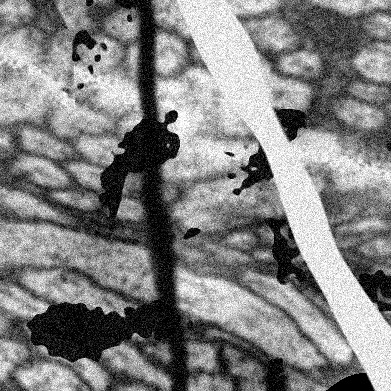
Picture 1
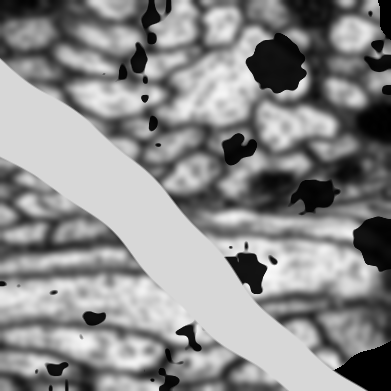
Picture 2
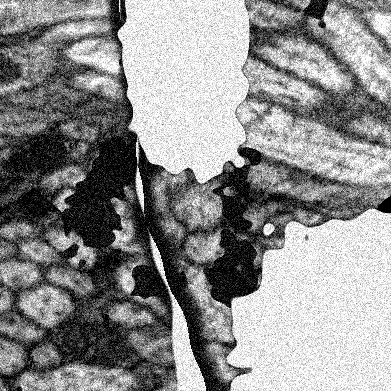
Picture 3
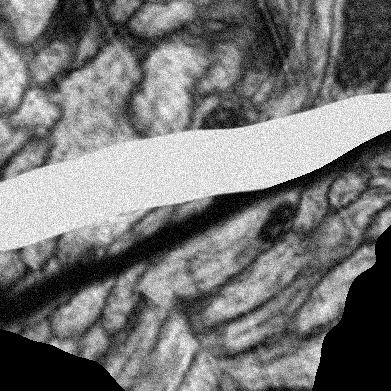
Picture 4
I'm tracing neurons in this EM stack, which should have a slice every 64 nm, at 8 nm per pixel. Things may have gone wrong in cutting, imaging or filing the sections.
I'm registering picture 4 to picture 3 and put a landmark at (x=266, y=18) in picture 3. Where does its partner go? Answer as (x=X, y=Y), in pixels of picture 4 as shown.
(x=285, y=333)

